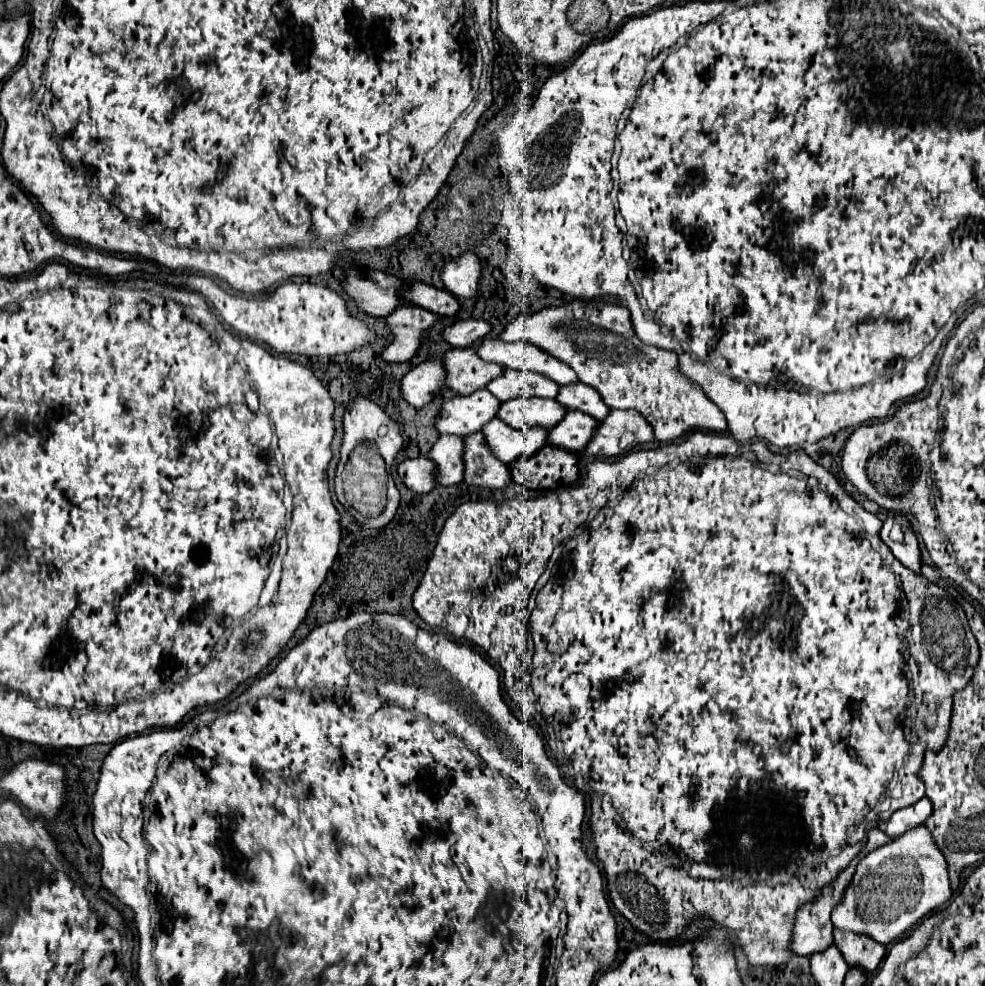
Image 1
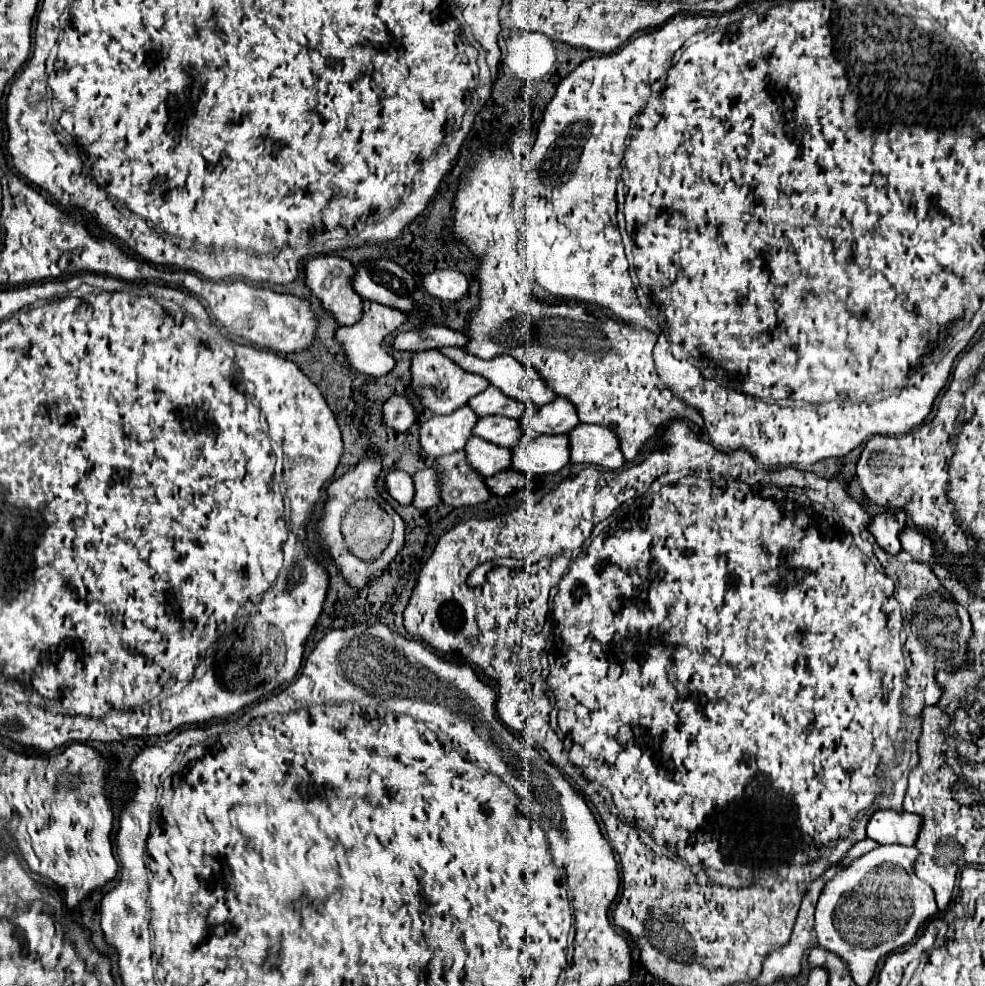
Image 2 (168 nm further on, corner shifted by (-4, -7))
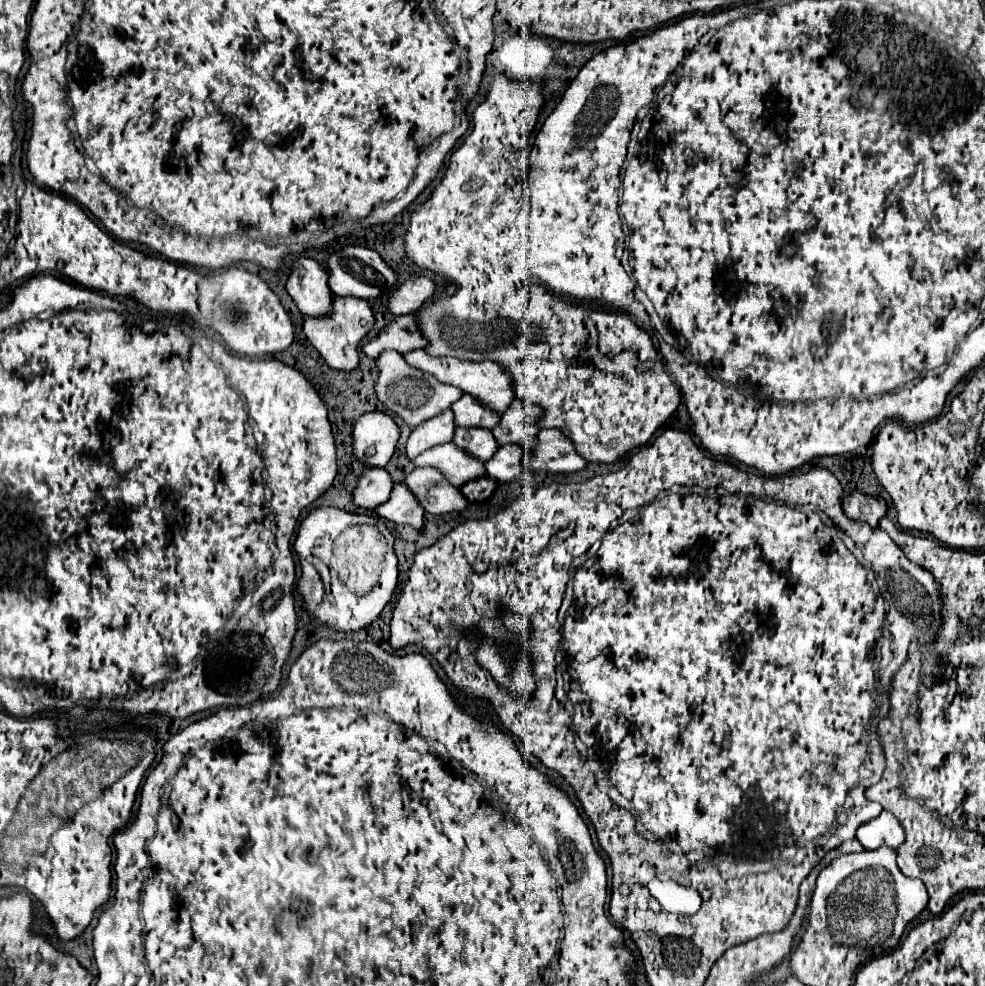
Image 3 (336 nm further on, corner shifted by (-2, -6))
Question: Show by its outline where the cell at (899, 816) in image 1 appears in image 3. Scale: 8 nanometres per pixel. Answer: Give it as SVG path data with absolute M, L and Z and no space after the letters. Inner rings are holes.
M883 810L877 818L865 822L857 830L857 840L863 844L865 850L875 850L879 846L889 846L889 848L899 848L905 840L903 826L891 812Z

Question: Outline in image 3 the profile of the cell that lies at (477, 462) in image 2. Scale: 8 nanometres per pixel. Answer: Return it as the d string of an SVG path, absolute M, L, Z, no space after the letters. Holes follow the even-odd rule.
M447 442L435 446L413 460L415 466L433 466L445 474L445 478L459 488L459 484L467 484L475 476L483 476L483 462L471 460L471 456L463 456L455 444Z

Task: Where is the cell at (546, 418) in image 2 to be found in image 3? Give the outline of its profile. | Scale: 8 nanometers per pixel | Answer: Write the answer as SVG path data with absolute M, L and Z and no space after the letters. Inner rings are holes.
M514 400L501 416L501 422L493 428L495 440L499 444L535 444L535 436L539 432L538 419L542 412L538 406L526 410L522 401Z

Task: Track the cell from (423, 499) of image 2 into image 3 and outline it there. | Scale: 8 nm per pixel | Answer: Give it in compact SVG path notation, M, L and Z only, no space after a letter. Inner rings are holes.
M397 482L389 502L377 506L373 510L377 516L397 522L397 524L411 524L413 528L419 528L423 524L423 508L419 508L419 500L407 492L407 484Z

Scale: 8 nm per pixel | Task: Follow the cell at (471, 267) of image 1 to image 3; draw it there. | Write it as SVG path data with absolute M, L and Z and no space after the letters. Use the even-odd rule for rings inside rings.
M415 276L403 282L395 294L389 298L389 310L397 316L415 312L437 292L437 284L427 276Z

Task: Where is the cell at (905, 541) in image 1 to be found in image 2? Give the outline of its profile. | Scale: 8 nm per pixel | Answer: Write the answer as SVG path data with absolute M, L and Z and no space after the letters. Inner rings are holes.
M887 511L881 515L871 517L867 525L869 533L873 533L875 541L887 551L887 553L899 553L901 543L897 533L905 529L905 513L903 511Z

